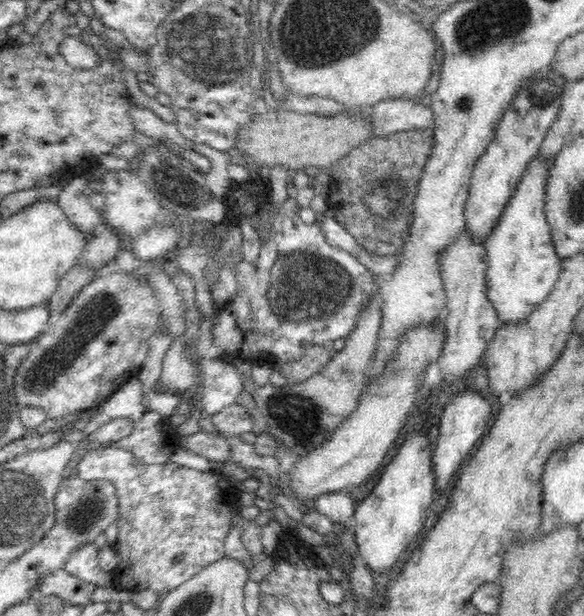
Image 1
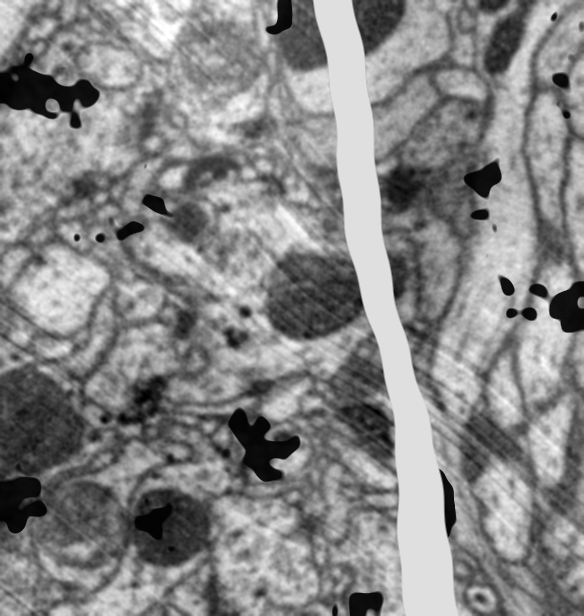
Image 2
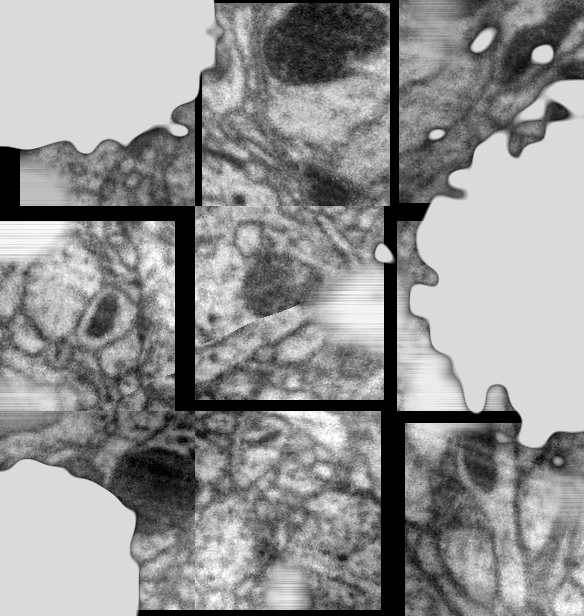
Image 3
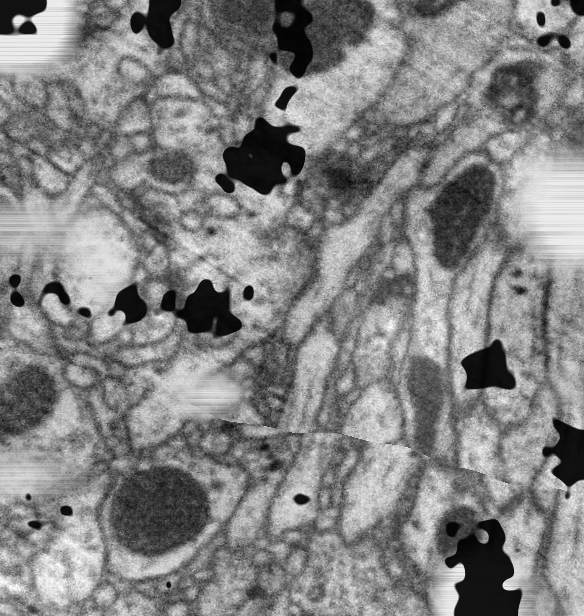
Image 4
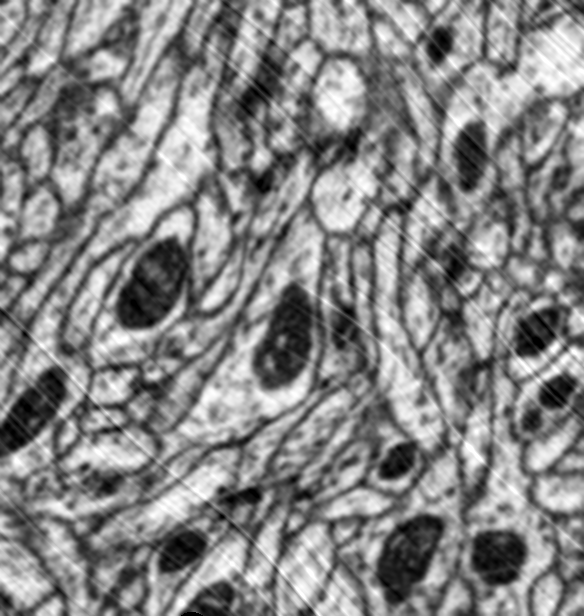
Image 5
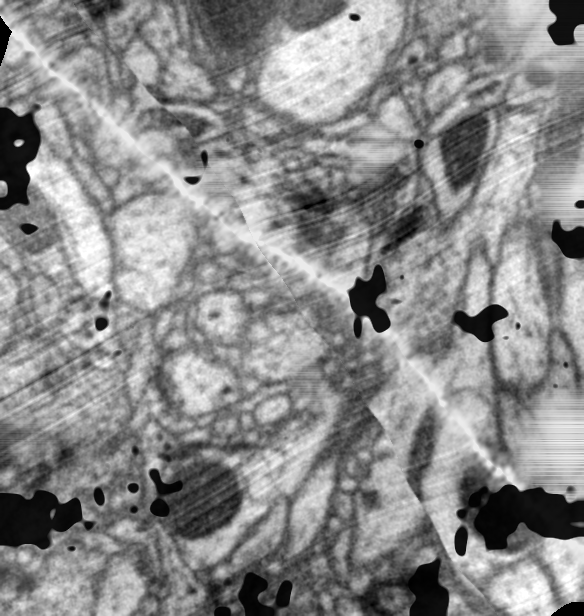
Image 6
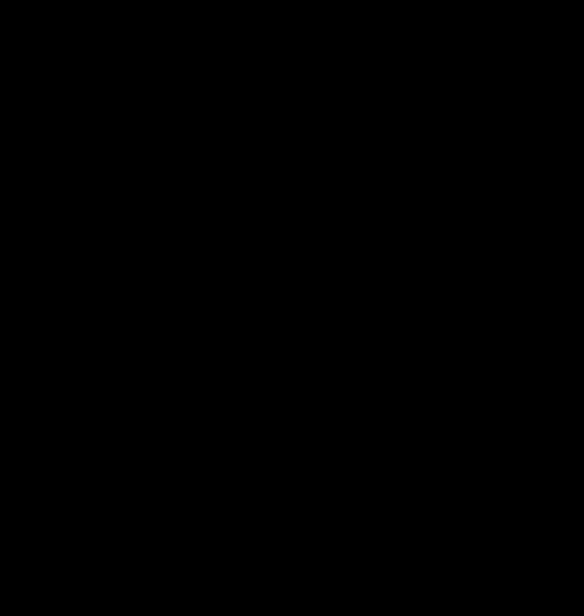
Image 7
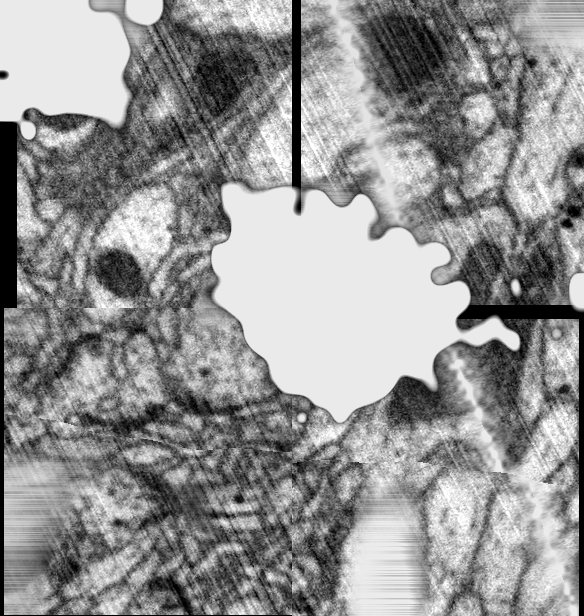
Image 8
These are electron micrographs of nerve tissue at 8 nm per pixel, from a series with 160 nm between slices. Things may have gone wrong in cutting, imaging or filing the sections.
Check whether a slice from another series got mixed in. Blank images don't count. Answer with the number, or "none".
5

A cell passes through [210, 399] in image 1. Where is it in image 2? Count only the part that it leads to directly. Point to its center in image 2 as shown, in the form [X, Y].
[280, 407]

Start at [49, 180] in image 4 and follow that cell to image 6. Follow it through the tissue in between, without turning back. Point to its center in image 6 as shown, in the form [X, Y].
[49, 121]

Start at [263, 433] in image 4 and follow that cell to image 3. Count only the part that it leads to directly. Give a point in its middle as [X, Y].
[314, 419]

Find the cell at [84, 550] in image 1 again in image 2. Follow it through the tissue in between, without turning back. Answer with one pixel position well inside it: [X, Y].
[183, 597]

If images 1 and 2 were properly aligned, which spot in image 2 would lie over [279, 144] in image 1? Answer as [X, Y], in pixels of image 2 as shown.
[288, 149]

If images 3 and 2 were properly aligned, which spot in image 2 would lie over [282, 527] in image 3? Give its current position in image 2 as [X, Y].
[309, 539]

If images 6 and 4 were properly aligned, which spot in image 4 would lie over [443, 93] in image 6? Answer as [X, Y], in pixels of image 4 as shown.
[431, 151]

